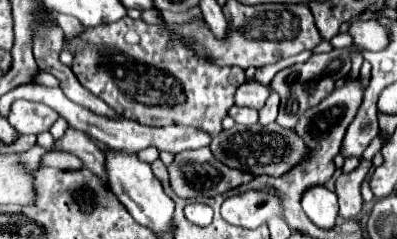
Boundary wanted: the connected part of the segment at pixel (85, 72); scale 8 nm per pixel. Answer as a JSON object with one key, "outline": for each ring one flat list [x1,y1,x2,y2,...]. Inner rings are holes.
{"outline":[[122,17,116,23,88,27,82,37,74,39,68,45,68,49,74,53,72,71,82,87,106,101,118,115,126,115,128,119,150,127,192,125,216,137,216,133,222,131,222,119,234,105,234,91,246,79,240,67,218,65,210,57,200,57,180,39,174,39,172,31,166,25,148,25,142,19]]}

